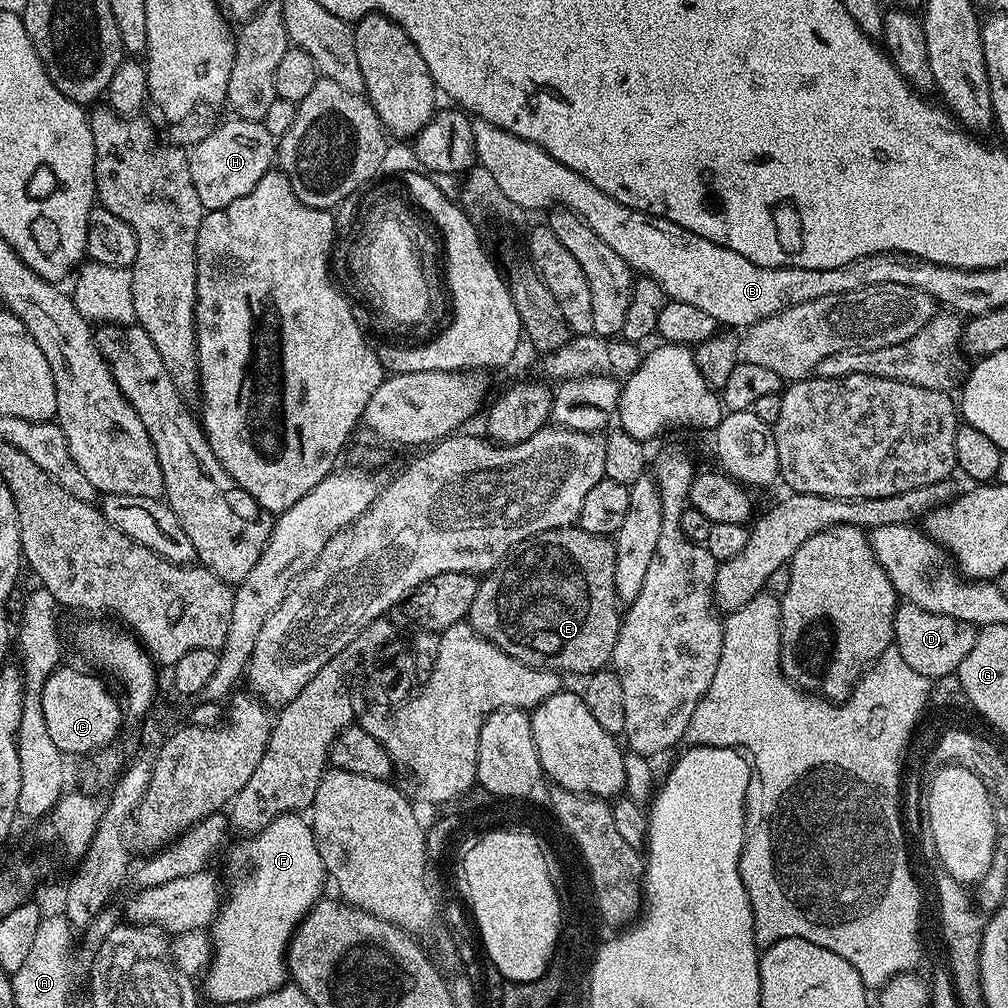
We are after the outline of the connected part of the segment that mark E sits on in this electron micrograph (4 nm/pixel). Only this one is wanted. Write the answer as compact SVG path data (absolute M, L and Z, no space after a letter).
M569 526L566 528L555 528L539 532L538 535L532 536L524 541L523 544L517 544L515 548L509 551L504 558L504 563L499 568L493 568L479 581L480 589L470 606L466 620L472 625L472 629L477 636L483 640L489 640L494 646L498 646L510 658L514 658L523 664L529 664L532 668L546 668L549 672L558 672L567 674L573 672L581 678L603 669L611 661L614 642L618 638L618 630L622 619L622 605L616 598L614 590L614 562L616 561L616 545L609 537L595 536L578 526Z

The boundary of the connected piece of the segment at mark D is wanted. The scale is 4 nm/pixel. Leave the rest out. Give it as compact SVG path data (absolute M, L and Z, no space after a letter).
M907 602L896 605L894 618L894 646L906 658L906 666L918 670L918 674L935 678L955 673L956 667L974 650L977 625L962 622L958 618L950 618L946 614L930 614L930 610L922 610Z

